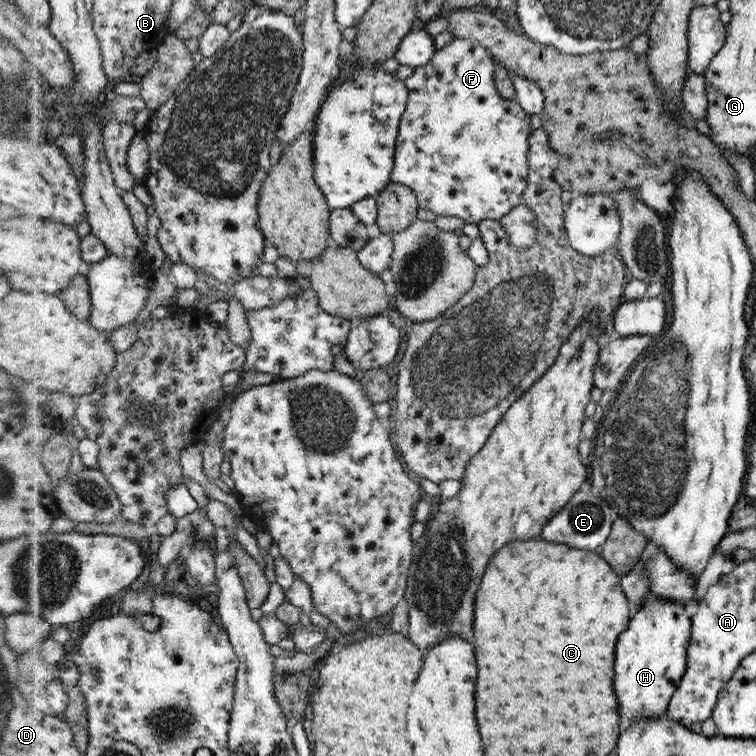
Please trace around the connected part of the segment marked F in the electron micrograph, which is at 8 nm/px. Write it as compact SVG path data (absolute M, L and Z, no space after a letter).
M453 38L449 44L437 50L430 62L425 64L425 67L416 68L412 76L408 76L404 82L409 90L409 98L401 118L400 132L397 136L396 164L393 167L391 182L409 186L417 196L419 208L426 208L426 210L434 212L437 216L456 216L456 218L462 218L465 223L478 224L486 219L499 221L504 215L508 215L514 207L522 202L524 189L527 185L529 176L528 138L530 138L533 127L531 126L530 116L524 112L518 102L512 102L512 99L504 100L498 94L498 90L494 86L494 60L488 56L485 46L480 45L474 39Z

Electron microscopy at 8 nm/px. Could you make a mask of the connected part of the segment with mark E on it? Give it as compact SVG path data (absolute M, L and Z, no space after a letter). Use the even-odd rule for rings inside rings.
M578 492L542 529L540 539L552 543L566 544L570 548L599 552L609 538L612 512L608 504L593 493Z

